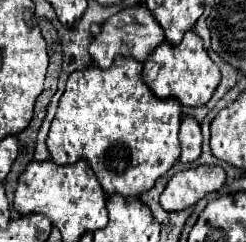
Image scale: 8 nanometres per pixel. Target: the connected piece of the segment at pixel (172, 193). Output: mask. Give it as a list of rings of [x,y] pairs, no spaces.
[[[219,165],[195,167],[175,173],[165,191],[161,193],[161,207],[165,211],[181,211],[195,205],[207,193],[221,189],[225,183],[225,171]]]

